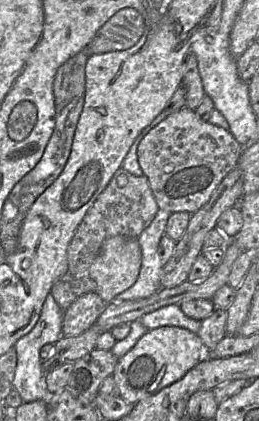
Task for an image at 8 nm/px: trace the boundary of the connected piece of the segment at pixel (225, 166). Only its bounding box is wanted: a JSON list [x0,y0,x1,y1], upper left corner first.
[137,107,243,214]

